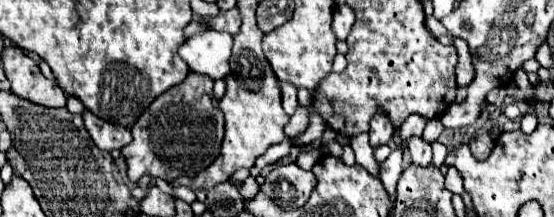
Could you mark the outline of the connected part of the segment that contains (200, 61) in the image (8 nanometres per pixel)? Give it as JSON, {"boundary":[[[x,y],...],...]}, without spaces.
{"boundary":[[[205,29],[185,39],[179,47],[179,55],[191,71],[205,73],[211,79],[225,79],[229,73],[229,57],[233,47],[233,35],[225,31]]]}

